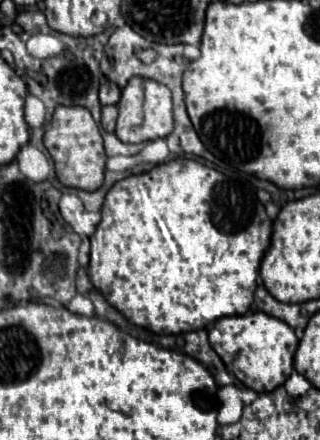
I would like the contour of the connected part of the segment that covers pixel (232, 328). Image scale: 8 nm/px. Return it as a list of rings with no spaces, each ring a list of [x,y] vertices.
[[[264,312],[220,318],[208,330],[208,340],[226,364],[228,372],[238,378],[246,388],[252,388],[256,392],[272,392],[274,388],[282,386],[294,370],[292,358],[298,346],[294,330],[282,320],[276,320]]]

